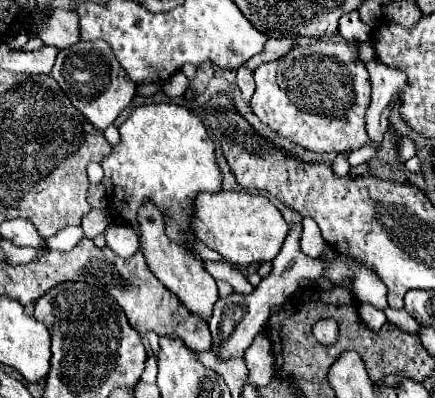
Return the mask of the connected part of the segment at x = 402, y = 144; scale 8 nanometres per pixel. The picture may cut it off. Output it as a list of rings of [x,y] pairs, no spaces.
[[[399,137],[397,149],[399,149],[399,157],[401,157],[403,163],[415,155],[415,143],[413,143],[411,139],[403,139],[403,137]]]

